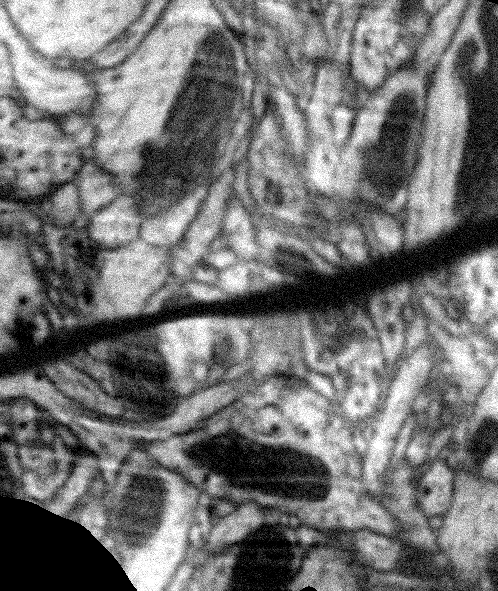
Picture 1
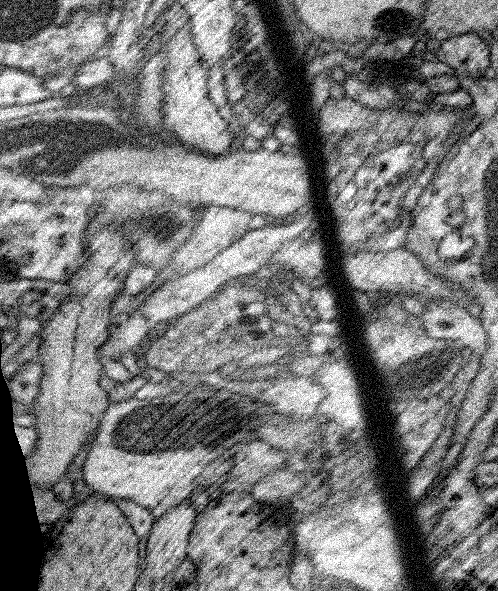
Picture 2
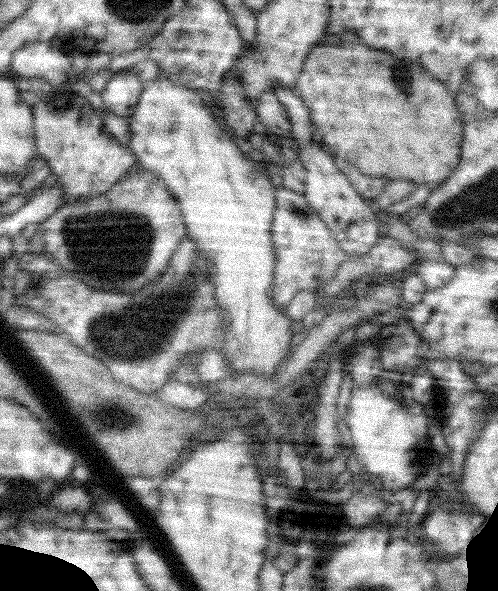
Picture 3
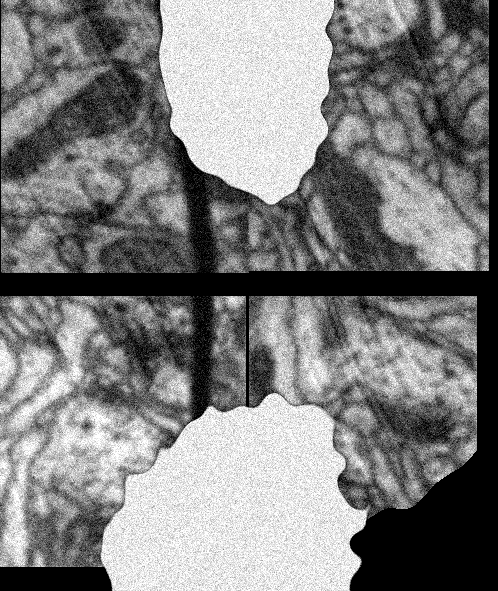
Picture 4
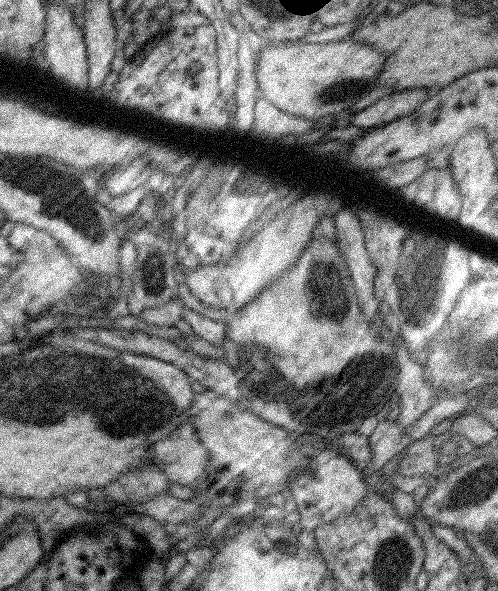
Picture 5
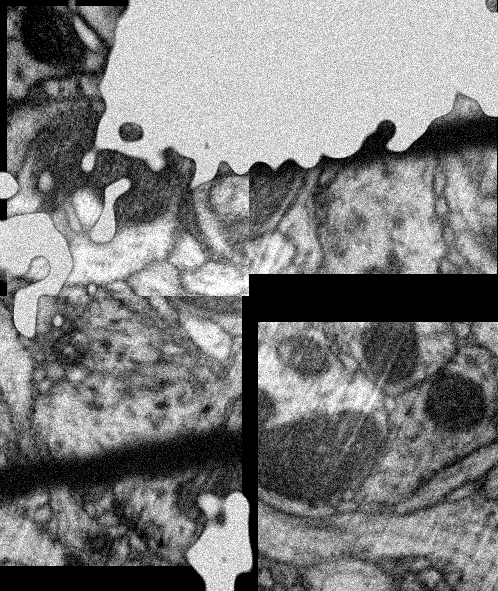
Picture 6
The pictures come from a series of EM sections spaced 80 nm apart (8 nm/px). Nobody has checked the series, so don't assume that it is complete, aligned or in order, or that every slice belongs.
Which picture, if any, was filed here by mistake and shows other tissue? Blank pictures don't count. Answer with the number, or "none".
3

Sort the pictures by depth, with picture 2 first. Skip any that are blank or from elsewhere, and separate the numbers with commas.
2, 1, 5, 4, 6

